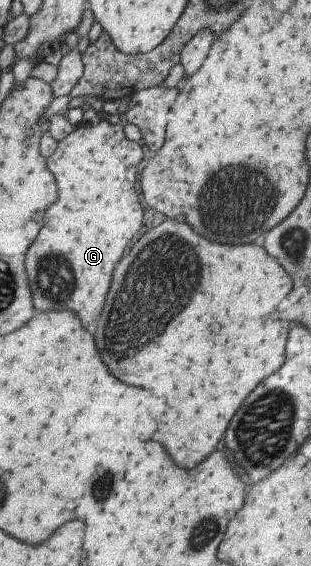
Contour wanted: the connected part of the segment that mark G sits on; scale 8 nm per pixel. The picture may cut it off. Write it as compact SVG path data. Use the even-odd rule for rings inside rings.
M105 120L97 125L84 123L71 135L59 138L48 165L60 181L60 201L48 209L48 221L44 221L40 237L28 251L28 281L32 281L32 293L36 293L36 311L76 311L94 333L96 321L104 311L114 269L122 261L138 227L144 223L144 207L136 189L136 177L146 154L145 148L140 141L130 141L122 125L112 125Z

